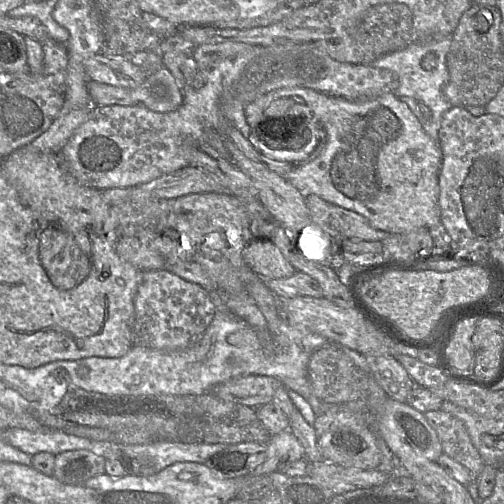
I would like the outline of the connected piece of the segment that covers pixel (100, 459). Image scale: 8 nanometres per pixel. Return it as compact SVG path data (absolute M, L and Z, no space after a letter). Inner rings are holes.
M74 450L55 456L53 476L67 485L81 485L105 473L106 458L89 450Z

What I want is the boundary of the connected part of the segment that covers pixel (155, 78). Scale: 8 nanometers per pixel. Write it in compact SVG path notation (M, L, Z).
M166 67L146 75L144 82L136 88L115 87L95 81L88 81L86 88L90 104L95 107L141 105L152 112L169 113L182 103L182 92Z

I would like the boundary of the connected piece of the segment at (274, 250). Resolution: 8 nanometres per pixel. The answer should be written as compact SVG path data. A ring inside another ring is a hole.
M254 239L242 253L247 267L264 280L287 278L296 272L281 250L270 240Z

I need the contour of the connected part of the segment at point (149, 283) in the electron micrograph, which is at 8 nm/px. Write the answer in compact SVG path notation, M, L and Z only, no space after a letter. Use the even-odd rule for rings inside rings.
M166 268L144 271L134 299L134 318L130 325L133 347L170 351L193 346L211 323L216 309L213 293L188 282Z

